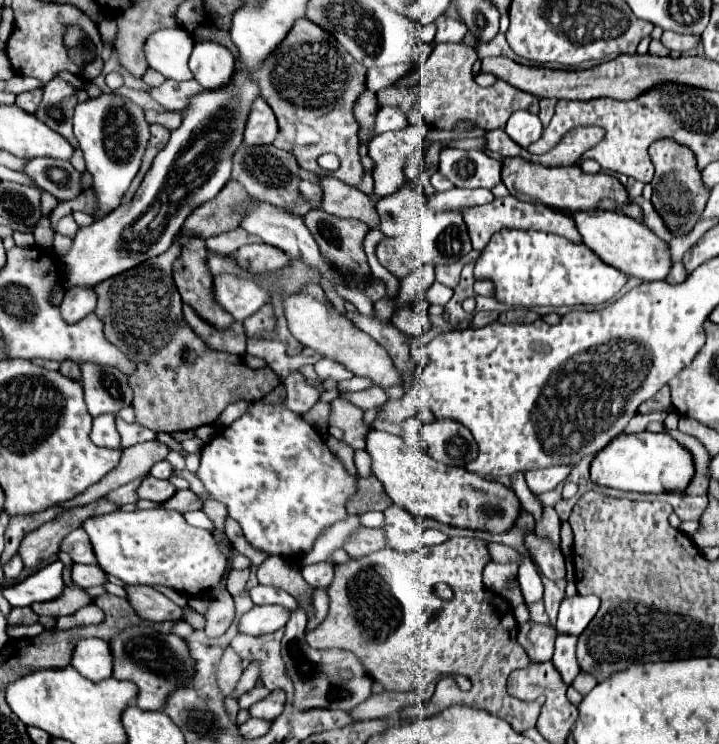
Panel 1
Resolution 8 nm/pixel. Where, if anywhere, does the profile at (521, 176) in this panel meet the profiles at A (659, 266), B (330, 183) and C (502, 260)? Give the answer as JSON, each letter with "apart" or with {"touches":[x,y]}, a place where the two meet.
{"A":{"touches":[594,209]},"B":"apart","C":"apart"}

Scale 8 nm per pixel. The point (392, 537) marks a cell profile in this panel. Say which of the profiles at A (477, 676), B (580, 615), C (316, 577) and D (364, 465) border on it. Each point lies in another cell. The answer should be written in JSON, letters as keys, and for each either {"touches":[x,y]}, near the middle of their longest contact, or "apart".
{"A":{"touches":[401,552]},"B":"apart","C":"apart","D":"apart"}

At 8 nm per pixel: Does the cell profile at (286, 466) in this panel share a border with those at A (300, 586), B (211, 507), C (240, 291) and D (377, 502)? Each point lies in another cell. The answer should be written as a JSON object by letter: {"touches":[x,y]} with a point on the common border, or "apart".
{"A":{"touches":[281,556]},"B":{"touches":[223,504]},"C":"apart","D":{"touches":[351,496]}}

